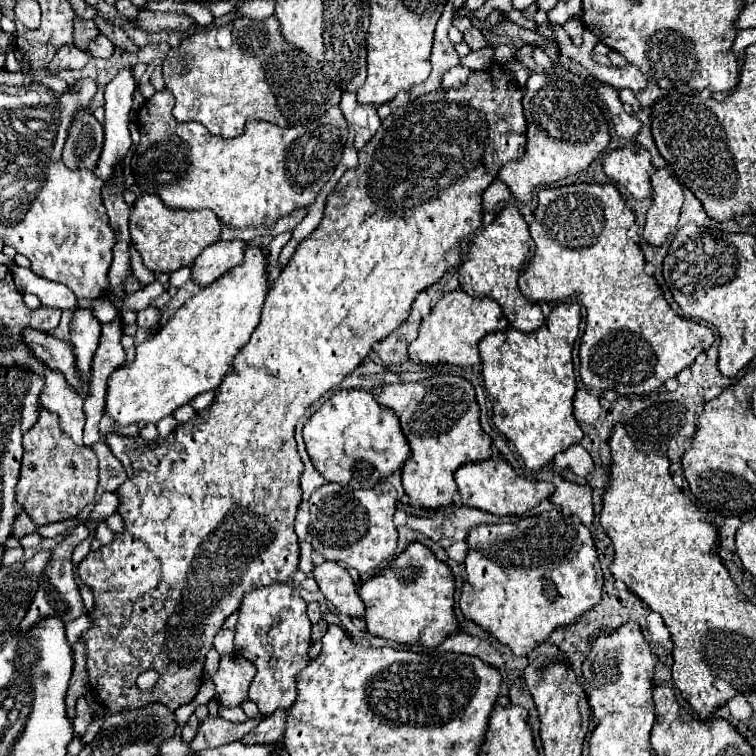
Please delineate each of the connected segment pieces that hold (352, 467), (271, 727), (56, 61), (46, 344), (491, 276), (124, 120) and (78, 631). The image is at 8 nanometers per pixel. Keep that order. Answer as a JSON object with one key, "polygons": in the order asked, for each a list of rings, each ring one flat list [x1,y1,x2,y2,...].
{"polygons":[[[367,390,335,392,303,426,309,458,327,482,351,488,371,488,381,476,399,470,409,458,409,444,401,432,399,418,381,406]],[[277,710,271,716,265,716,253,732,245,734,241,738,243,744,275,744,281,740,285,732,285,710]],[[61,46,55,52,53,60,49,62,49,72,57,74,57,72,61,72,65,68,83,68,89,60,91,60,91,56,87,52,81,50,81,56,79,56,79,52,75,52,73,46]],[[27,328,23,332,23,336,37,358,41,358,47,366,63,372,67,384,71,388,75,388,79,392,79,396,83,396,83,398,89,396,89,384,85,384,85,388,81,388,81,384,79,384,81,380,77,380,77,358,73,356,73,348,69,344,65,344,63,340,57,340,51,334,31,330,31,328]],[[507,204,495,216,495,220,491,224,487,224,473,238,467,256,465,256,463,264,459,266,461,288,473,298,479,296,479,298,497,300,497,304,505,312,505,318,509,320,509,324,521,332,533,332,545,322,545,316,543,316,539,304,527,300,517,288,517,280,519,280,521,272,525,270,525,266,529,264,529,260,533,258,533,252,535,252,535,242,529,236,527,222,519,214,517,206]],[[121,68,119,74,105,86,105,146,101,160,97,168,93,170,103,182,107,182,113,176,113,168,119,160,125,158,125,154,131,148,131,136,129,136,129,110,133,102,133,92,137,88,137,80,133,78,133,68]],[[83,614,83,616,79,616,77,620,69,622,69,624,65,626,65,638,67,638,67,644,71,646,73,642,77,642,79,636,81,636,87,628,91,628,91,624,93,624,93,620,91,620,87,614]]]}

